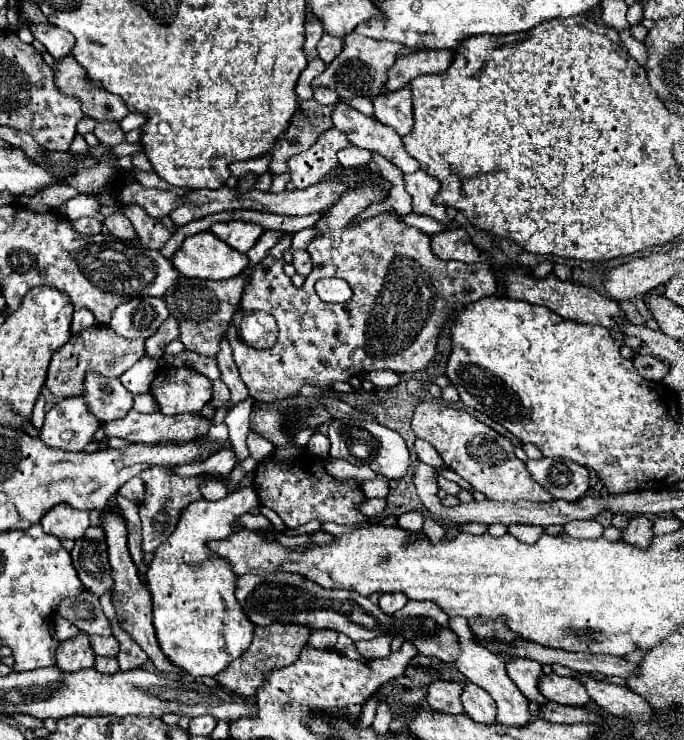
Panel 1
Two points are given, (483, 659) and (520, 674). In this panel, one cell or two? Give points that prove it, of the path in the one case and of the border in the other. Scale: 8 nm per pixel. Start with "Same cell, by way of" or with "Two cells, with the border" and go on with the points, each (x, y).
Two cells, with the border (505, 663), (508, 677), (514, 681), (516, 687), (520, 689), (522, 695), (529, 702)

